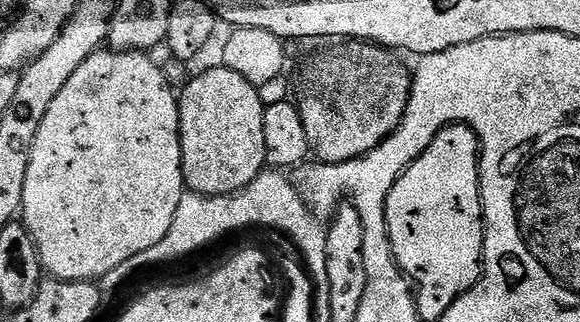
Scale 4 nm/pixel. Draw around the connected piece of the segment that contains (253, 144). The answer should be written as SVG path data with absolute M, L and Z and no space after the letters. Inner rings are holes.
M216 65L210 71L205 71L202 75L197 75L182 91L179 91L179 121L181 122L181 168L183 169L183 177L185 178L186 188L194 195L235 195L241 191L248 183L255 181L258 175L266 170L265 147L263 137L263 117L266 104L261 103L262 92L258 88L253 87L244 79L239 77L239 73L235 73L231 69L227 69L224 65Z

